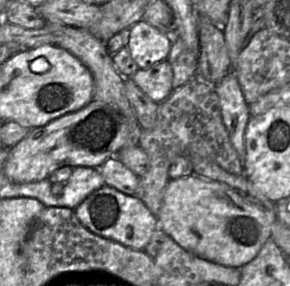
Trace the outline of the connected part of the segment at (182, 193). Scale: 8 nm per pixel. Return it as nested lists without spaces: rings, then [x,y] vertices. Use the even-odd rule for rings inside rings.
[[[196,175],[169,180],[157,218],[159,228],[186,251],[228,267],[241,268],[252,261],[265,242],[271,238],[269,215],[264,210],[245,200],[227,184],[205,180]]]

